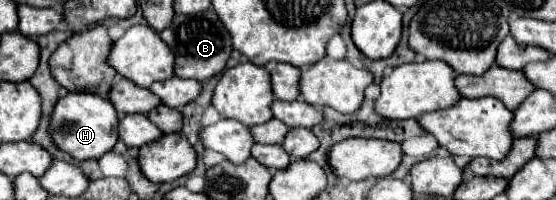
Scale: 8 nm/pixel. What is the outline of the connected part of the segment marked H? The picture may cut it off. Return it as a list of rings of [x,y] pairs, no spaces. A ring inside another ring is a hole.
[[[67,93],[59,97],[59,101],[53,107],[51,119],[49,119],[49,135],[55,147],[69,153],[77,161],[85,159],[99,159],[103,153],[111,151],[117,143],[115,129],[117,129],[119,117],[115,109],[111,109],[111,103],[101,99],[93,93]]]

